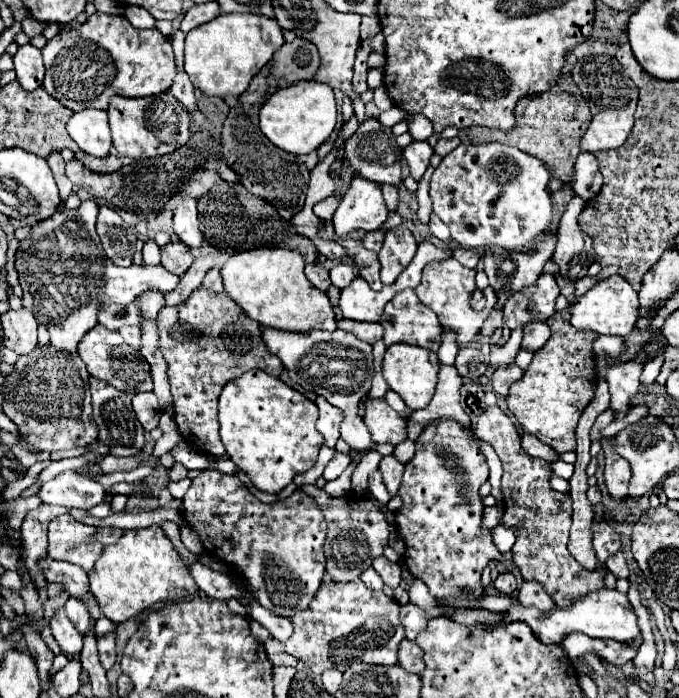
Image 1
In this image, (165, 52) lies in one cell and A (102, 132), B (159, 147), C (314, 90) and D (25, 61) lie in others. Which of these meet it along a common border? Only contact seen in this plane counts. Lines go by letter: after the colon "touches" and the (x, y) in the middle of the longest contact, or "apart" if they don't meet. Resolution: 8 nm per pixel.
A: touches (91, 108)
B: touches (134, 97)
C: apart
D: touches (43, 66)

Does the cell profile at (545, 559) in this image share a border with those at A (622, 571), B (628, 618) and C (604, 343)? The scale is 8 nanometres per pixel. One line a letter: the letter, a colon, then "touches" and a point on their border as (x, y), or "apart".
A: touches (607, 559)
B: touches (578, 599)
C: apart

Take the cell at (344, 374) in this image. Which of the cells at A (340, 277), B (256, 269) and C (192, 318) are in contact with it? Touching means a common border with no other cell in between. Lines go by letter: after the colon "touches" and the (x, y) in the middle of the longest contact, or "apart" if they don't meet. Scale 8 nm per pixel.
A: apart
B: touches (299, 331)
C: touches (270, 351)

